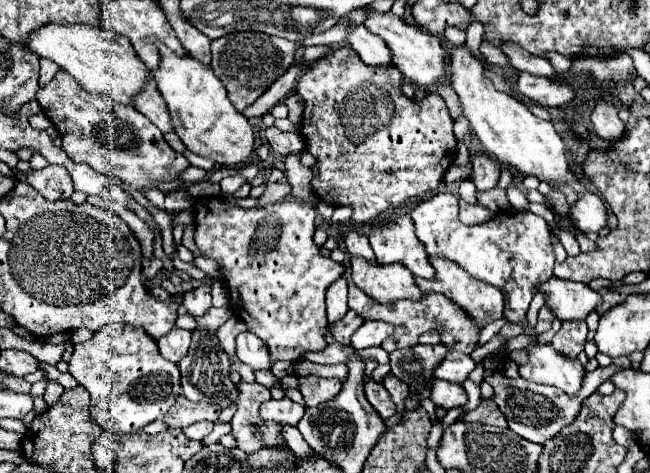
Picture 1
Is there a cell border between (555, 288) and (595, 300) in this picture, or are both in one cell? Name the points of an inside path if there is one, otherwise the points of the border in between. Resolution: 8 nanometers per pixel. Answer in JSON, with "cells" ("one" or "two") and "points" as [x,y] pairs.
{"cells":"one","points":[[576,306]]}

